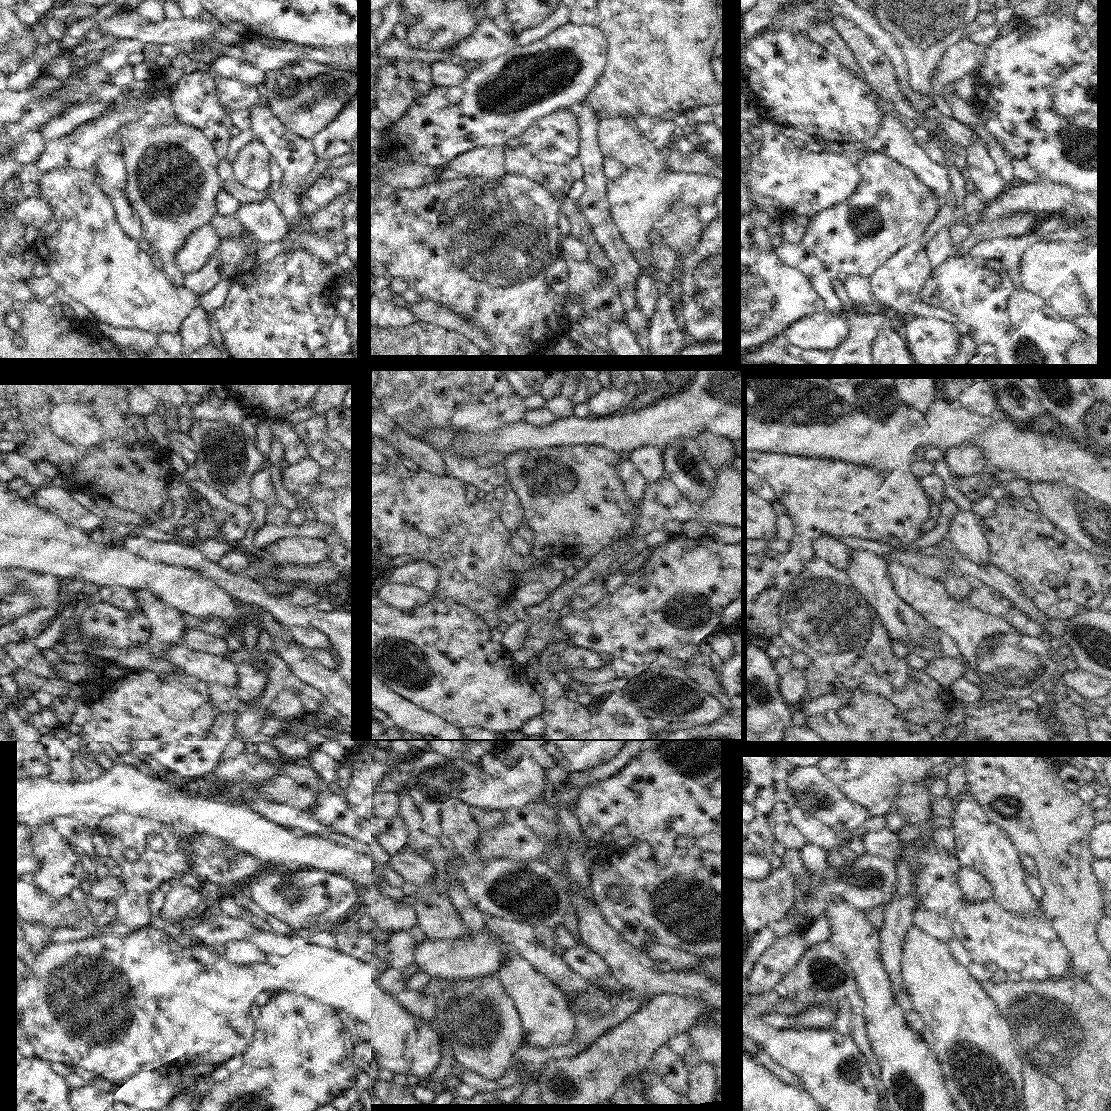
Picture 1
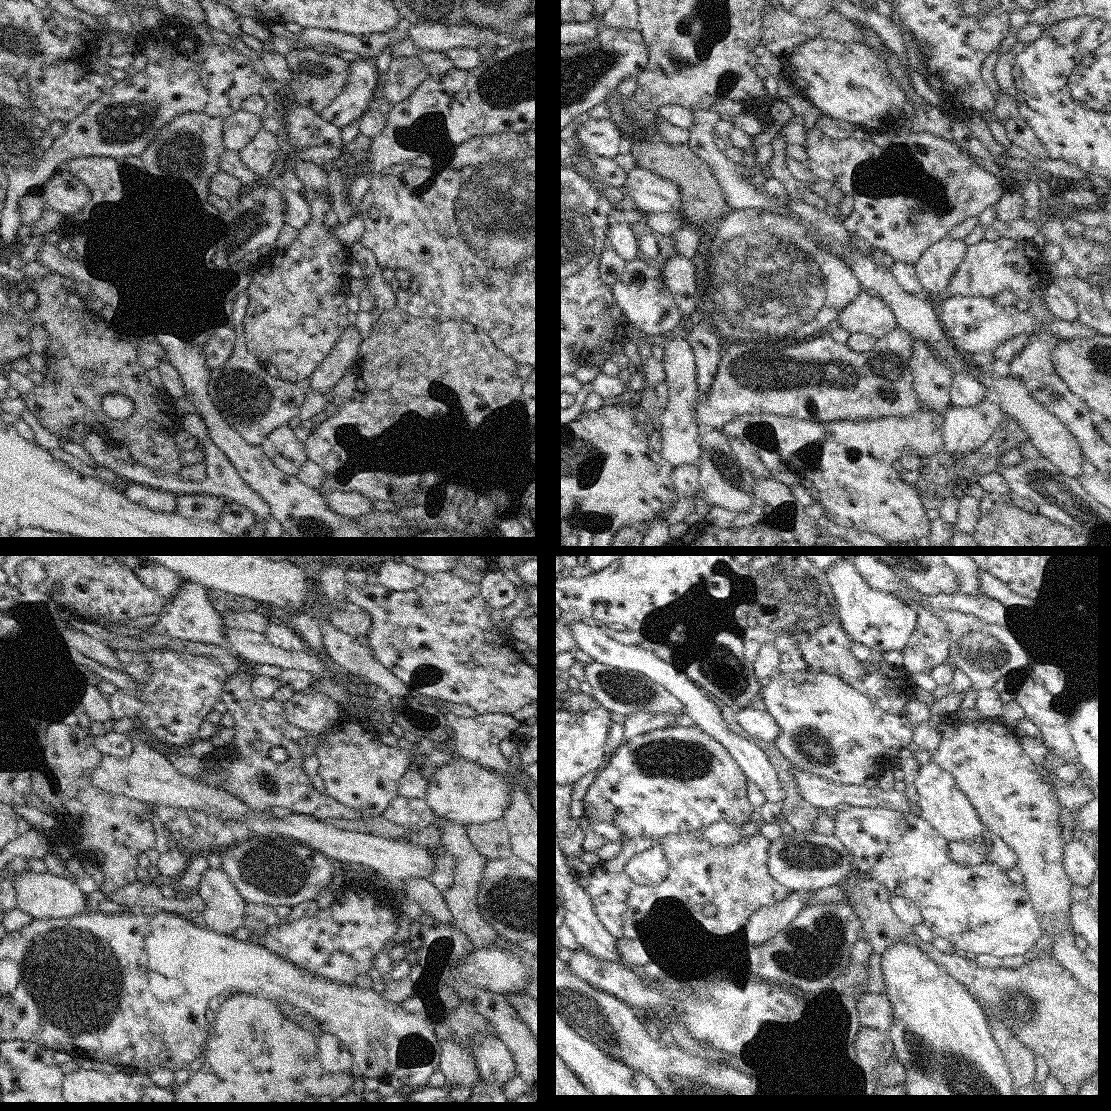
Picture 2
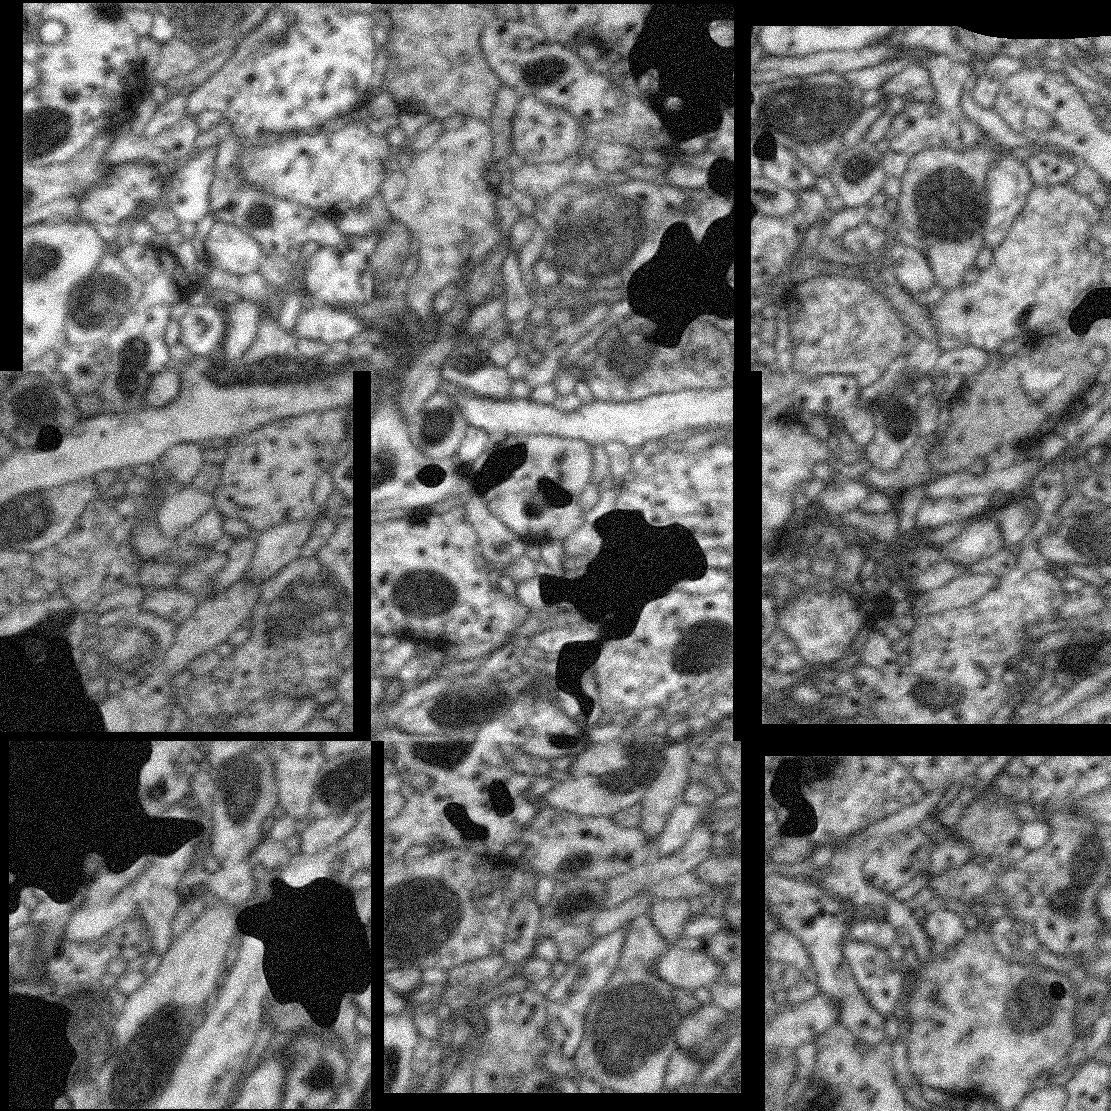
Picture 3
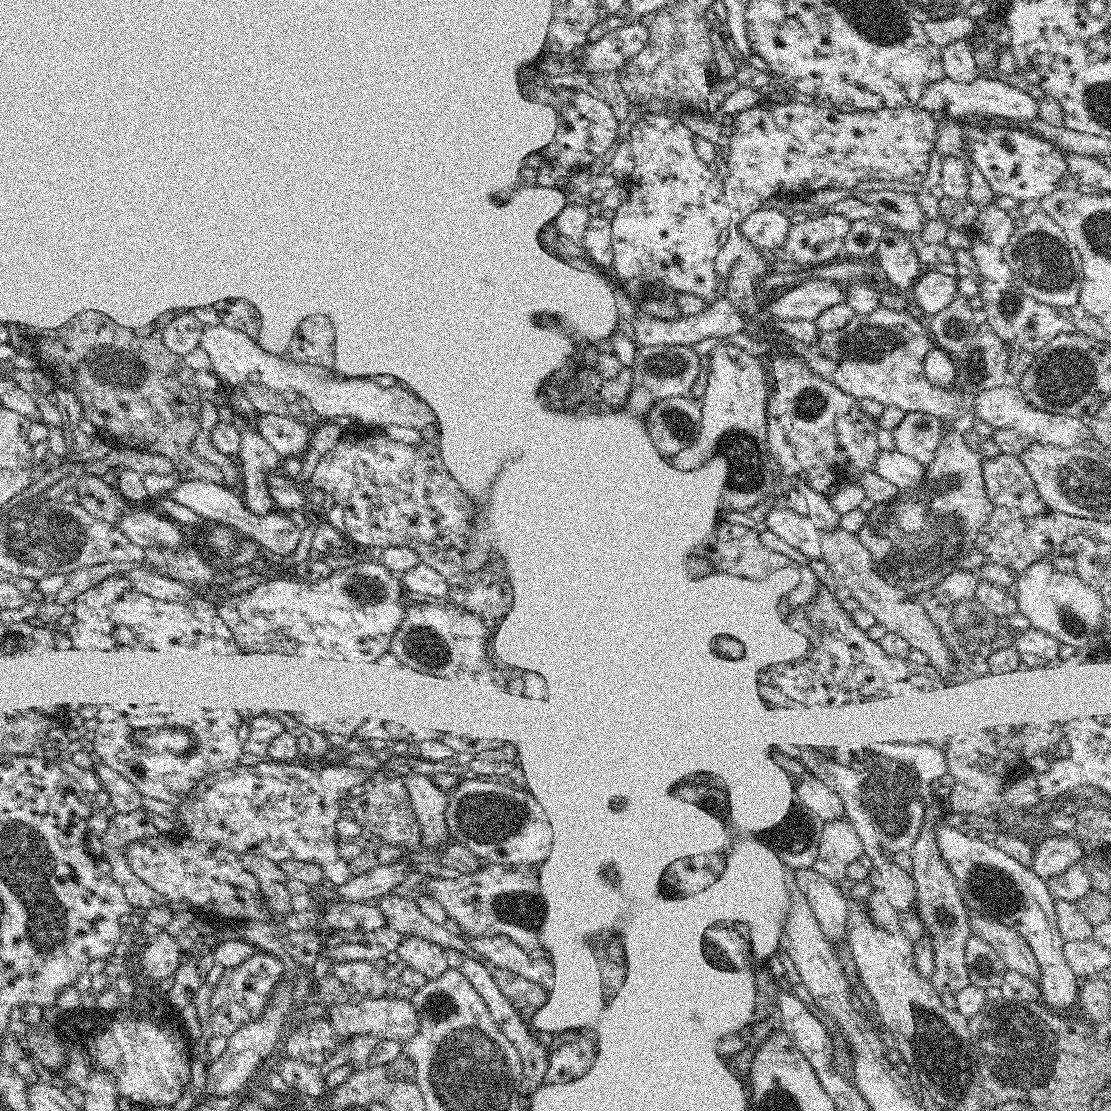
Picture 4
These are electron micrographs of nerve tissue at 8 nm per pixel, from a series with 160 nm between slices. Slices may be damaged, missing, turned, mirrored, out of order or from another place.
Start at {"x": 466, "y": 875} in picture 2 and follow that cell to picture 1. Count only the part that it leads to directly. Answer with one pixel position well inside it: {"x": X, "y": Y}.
{"x": 457, "y": 823}

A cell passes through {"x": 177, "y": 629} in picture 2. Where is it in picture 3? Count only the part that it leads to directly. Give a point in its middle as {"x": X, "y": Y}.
{"x": 981, "y": 538}

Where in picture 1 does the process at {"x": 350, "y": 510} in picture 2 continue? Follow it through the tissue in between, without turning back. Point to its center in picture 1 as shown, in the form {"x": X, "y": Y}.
{"x": 291, "y": 550}

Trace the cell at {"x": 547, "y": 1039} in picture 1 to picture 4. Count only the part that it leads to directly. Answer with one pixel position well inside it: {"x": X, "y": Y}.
{"x": 535, "y": 1057}

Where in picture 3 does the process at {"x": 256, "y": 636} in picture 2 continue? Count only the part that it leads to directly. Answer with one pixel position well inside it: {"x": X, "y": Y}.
{"x": 963, "y": 590}

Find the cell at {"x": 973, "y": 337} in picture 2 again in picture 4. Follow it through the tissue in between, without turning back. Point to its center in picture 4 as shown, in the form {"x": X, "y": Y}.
{"x": 935, "y": 292}

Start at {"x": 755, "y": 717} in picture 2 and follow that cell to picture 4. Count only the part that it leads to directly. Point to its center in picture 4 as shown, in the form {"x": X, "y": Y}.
{"x": 817, "y": 796}

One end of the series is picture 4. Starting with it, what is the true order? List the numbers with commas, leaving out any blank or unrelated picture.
4, 3, 1, 2

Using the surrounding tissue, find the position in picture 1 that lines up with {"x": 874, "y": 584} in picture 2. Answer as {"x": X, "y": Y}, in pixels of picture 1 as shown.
{"x": 909, "y": 597}

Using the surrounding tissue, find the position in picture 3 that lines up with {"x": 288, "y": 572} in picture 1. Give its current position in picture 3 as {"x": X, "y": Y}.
{"x": 827, "y": 521}

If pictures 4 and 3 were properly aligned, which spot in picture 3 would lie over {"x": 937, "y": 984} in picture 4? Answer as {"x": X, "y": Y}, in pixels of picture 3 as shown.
{"x": 158, "y": 973}

